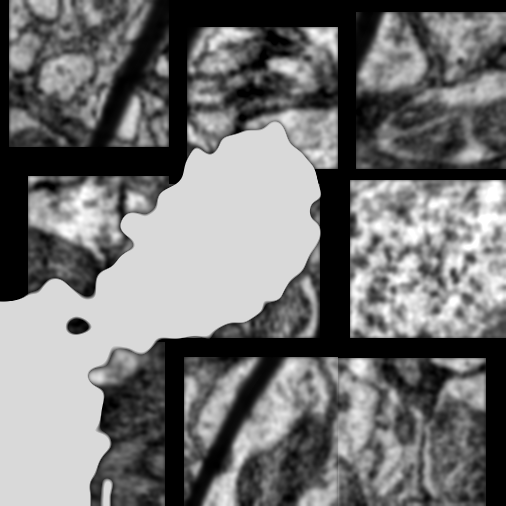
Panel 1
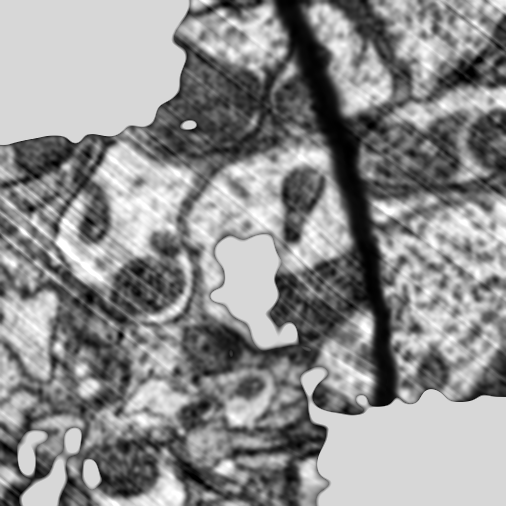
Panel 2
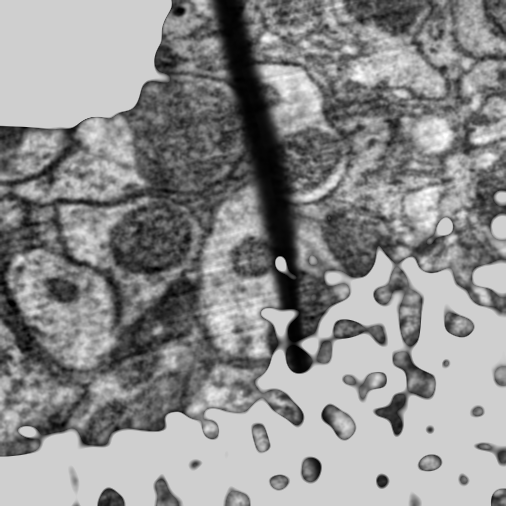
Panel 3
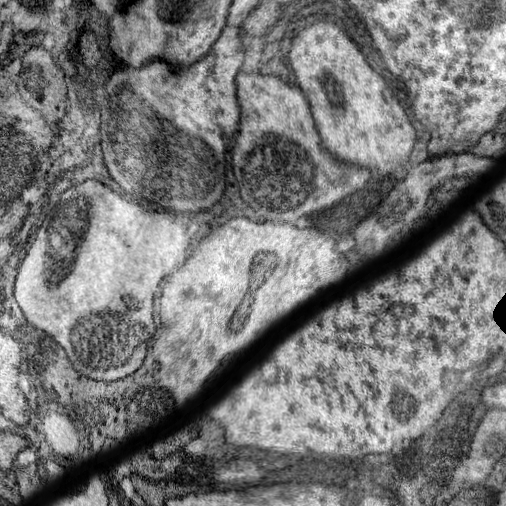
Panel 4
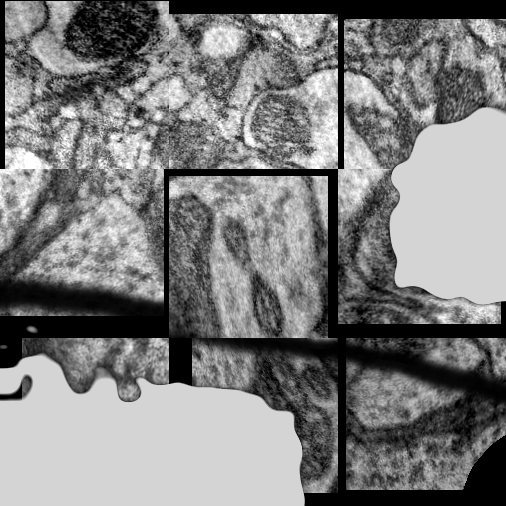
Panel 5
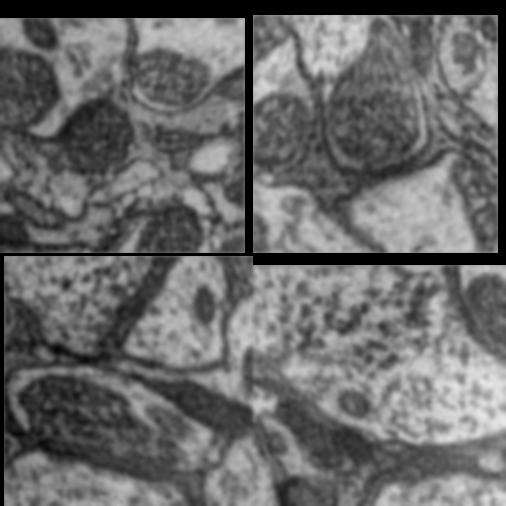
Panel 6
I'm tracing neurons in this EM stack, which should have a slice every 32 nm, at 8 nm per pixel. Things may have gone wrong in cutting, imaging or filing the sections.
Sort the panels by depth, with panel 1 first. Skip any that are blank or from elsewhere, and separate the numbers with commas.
1, 2, 3, 4, 5, 6

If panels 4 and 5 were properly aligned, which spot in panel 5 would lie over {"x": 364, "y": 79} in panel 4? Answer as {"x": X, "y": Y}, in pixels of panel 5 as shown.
{"x": 422, "y": 399}

